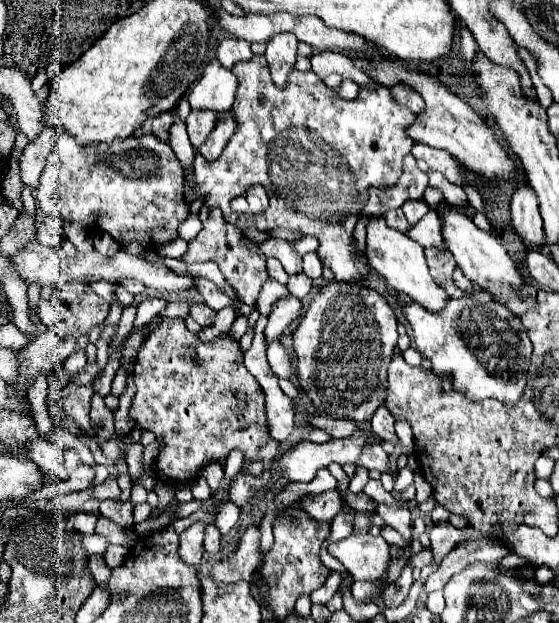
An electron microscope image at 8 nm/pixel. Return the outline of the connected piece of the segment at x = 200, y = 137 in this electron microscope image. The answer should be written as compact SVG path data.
M191 111L189 117L187 117L187 133L189 133L189 139L191 139L191 145L195 149L199 149L199 145L205 143L207 135L211 133L211 129L215 127L215 121L217 121L217 113L209 113L209 111Z

